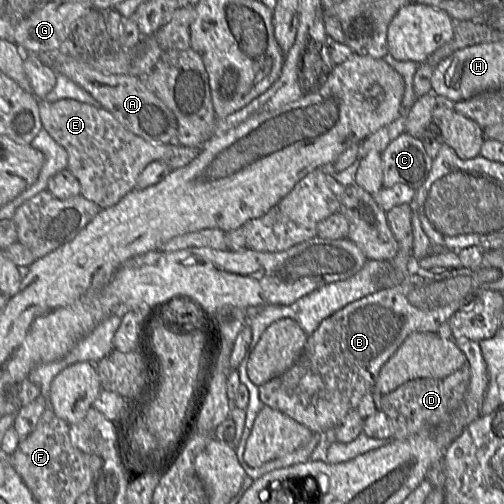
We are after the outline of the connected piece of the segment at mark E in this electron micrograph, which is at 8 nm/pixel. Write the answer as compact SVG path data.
M73 99L39 100L39 114L43 129L67 151L67 168L80 183L80 195L102 209L114 206L135 189L138 176L149 163L163 161L176 170L188 165L200 152L180 144L147 142L128 131L104 108Z

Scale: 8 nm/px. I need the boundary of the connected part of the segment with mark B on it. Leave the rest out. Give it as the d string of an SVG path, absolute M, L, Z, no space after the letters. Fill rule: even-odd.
M410 273L404 280L403 282L401 282L399 285L394 286L394 287L390 287L390 288L385 288L385 289L380 289L370 295L367 295L359 300L356 300L352 303L347 304L346 306L344 306L342 309L338 310L337 312L335 312L334 314L330 315L329 317L325 318L324 320L322 320L322 322L319 324L319 326L317 327L317 329L307 337L307 341L306 344L304 346L304 349L301 353L301 355L299 356L299 358L297 359L297 361L287 370L285 371L283 374L281 374L280 376L277 376L271 380L269 380L268 382L258 386L258 390L259 390L259 398L262 401L262 403L266 406L269 406L270 408L276 409L278 411L283 412L284 414L286 414L287 416L289 416L290 418L292 418L293 420L295 420L296 422L304 425L305 427L307 427L308 429L310 429L313 433L324 433L324 432L332 432L337 426L338 424L343 420L343 418L346 416L346 414L350 411L350 410L355 410L357 408L357 406L359 405L361 399L363 398L363 396L373 387L375 387L375 382L376 379L378 377L378 374L380 372L381 367L388 361L388 359L397 351L397 349L400 347L400 345L404 342L404 340L412 333L414 332L428 332L428 333L436 333L438 328L440 327L441 324L447 322L449 320L449 318L456 312L458 311L463 305L465 305L470 298L465 298L465 299L461 299L459 301L455 301L453 303L450 303L446 306L443 307L439 307L433 310L428 310L428 311L423 311L420 310L414 306L412 306L406 296L414 289L419 288L419 287L423 287L427 284L429 284L432 281L438 281L438 280L431 280L429 278L425 278L424 276L421 276L419 273Z

